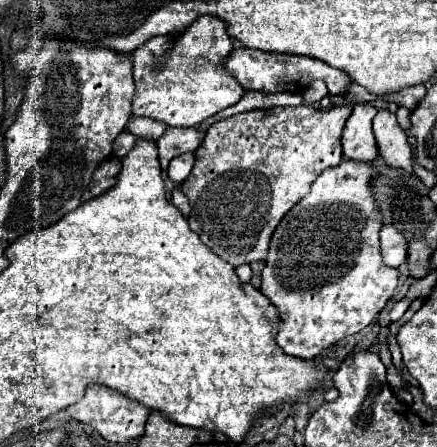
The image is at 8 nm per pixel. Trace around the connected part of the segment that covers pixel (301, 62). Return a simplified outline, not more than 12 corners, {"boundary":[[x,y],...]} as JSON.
{"boundary":[[234,49],[226,67],[246,91],[302,93],[352,79],[314,57]]}

